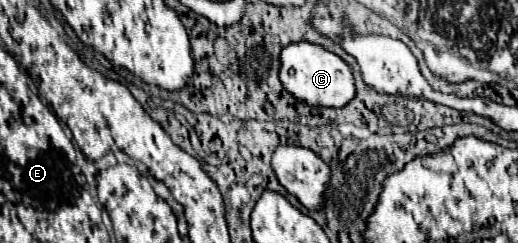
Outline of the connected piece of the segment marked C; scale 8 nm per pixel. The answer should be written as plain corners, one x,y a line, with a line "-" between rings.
299,41
281,49
281,85
289,91
297,101
307,103
309,107
343,107
355,95
355,81
349,65
339,59
335,53
325,51
319,45

